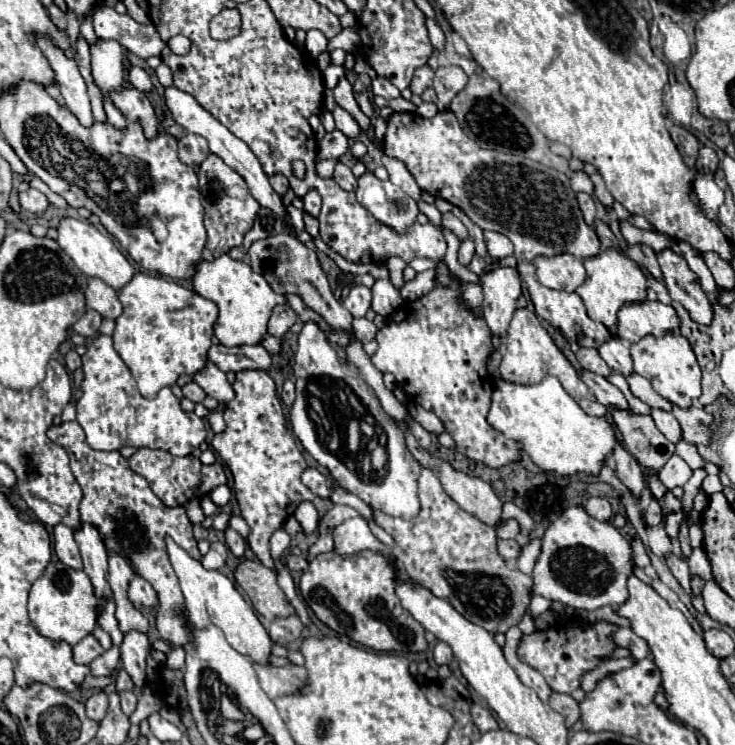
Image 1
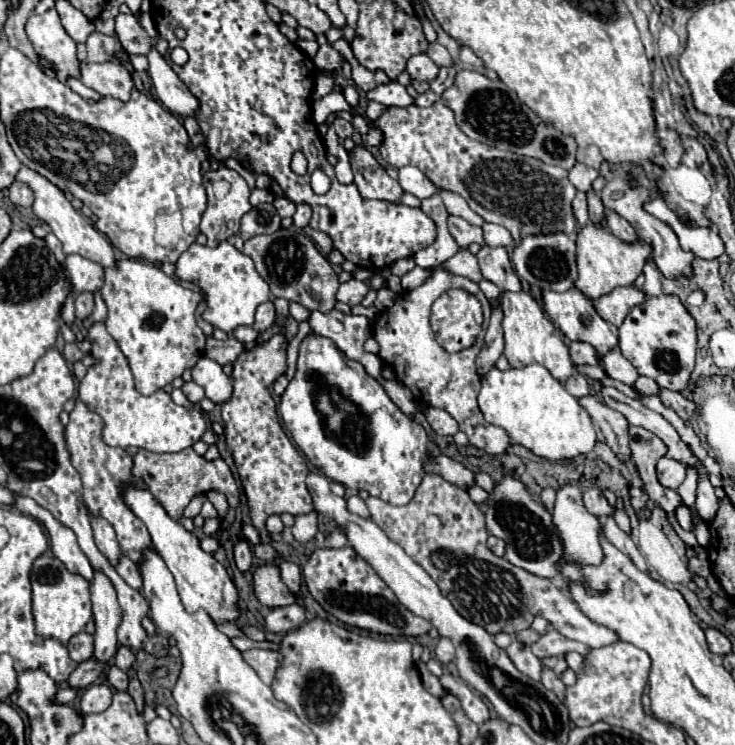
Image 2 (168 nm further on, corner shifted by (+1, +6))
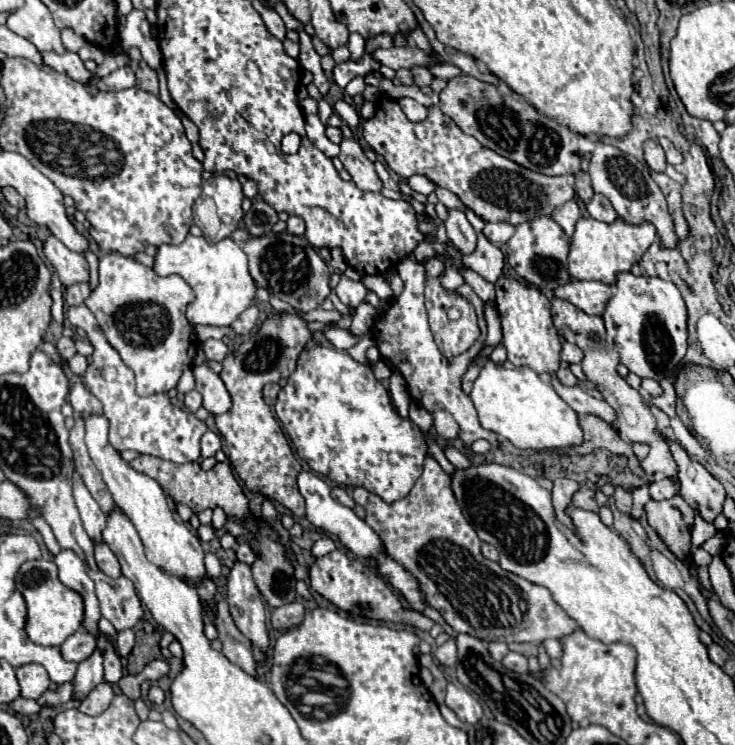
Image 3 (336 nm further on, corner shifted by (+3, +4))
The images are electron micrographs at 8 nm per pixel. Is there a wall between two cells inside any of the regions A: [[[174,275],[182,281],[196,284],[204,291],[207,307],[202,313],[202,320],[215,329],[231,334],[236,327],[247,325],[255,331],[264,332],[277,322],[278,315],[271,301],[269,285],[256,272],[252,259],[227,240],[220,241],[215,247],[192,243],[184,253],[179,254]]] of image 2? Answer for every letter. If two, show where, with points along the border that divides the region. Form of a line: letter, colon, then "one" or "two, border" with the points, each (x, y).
A: two, border (270, 300), (263, 301), (254, 310), (251, 325)

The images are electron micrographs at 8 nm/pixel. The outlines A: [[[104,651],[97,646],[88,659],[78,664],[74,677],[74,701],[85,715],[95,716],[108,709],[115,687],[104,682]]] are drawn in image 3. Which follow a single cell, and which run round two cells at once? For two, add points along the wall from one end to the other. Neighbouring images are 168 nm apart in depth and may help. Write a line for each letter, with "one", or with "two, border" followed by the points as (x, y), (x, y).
A: two, border (103, 682), (100, 682), (85, 697), (77, 701)

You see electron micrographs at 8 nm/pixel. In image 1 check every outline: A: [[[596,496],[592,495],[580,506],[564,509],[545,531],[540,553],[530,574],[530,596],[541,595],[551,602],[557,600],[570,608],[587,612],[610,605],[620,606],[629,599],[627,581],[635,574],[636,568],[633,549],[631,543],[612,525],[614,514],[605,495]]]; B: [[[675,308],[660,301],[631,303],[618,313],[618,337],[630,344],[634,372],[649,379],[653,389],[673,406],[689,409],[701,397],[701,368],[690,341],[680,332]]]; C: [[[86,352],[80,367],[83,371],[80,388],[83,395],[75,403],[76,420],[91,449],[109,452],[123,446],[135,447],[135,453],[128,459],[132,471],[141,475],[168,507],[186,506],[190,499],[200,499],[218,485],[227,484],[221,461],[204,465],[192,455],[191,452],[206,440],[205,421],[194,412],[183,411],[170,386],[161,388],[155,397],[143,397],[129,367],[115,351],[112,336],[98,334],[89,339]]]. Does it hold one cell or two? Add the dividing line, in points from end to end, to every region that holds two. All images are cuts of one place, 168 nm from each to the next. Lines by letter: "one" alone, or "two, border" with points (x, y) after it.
A: two, border (583, 504), (584, 510), (589, 515), (599, 520), (610, 522)
B: two, border (679, 332), (669, 332), (662, 336), (648, 334), (630, 344)
C: two, border (135, 450), (141, 446), (146, 446), (148, 448), (162, 448), (178, 456), (191, 455)

